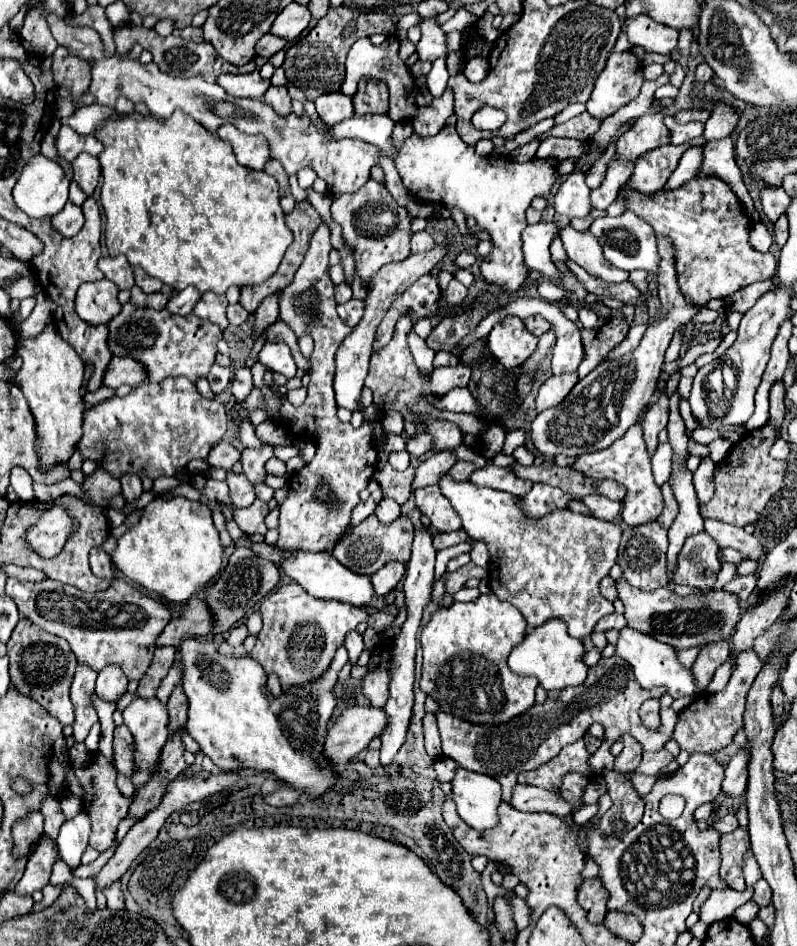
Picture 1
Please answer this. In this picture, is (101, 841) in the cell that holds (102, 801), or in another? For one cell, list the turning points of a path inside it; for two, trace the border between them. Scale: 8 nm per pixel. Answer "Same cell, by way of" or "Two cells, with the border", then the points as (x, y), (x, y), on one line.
Same cell, by way of (96, 808), (107, 833)

